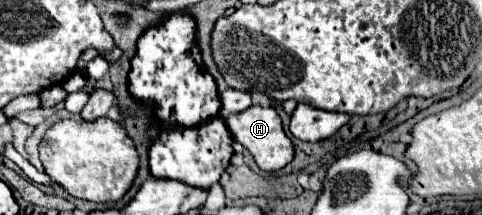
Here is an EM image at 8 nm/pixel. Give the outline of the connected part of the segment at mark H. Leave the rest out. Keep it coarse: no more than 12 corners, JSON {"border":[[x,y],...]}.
{"border":[[274,108],[228,116],[234,136],[260,170],[282,170],[292,140]]}

